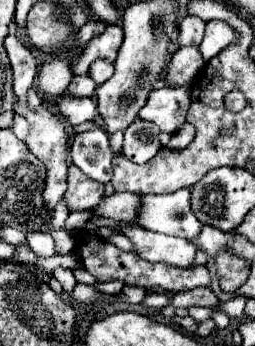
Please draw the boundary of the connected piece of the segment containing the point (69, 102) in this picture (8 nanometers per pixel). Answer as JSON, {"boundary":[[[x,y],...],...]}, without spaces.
{"boundary":[[[65,93],[57,101],[59,101],[59,111],[63,115],[69,115],[71,125],[79,125],[85,121],[97,121],[97,119],[101,123],[97,105],[91,99],[77,99],[77,97],[71,97],[69,93]]]}

